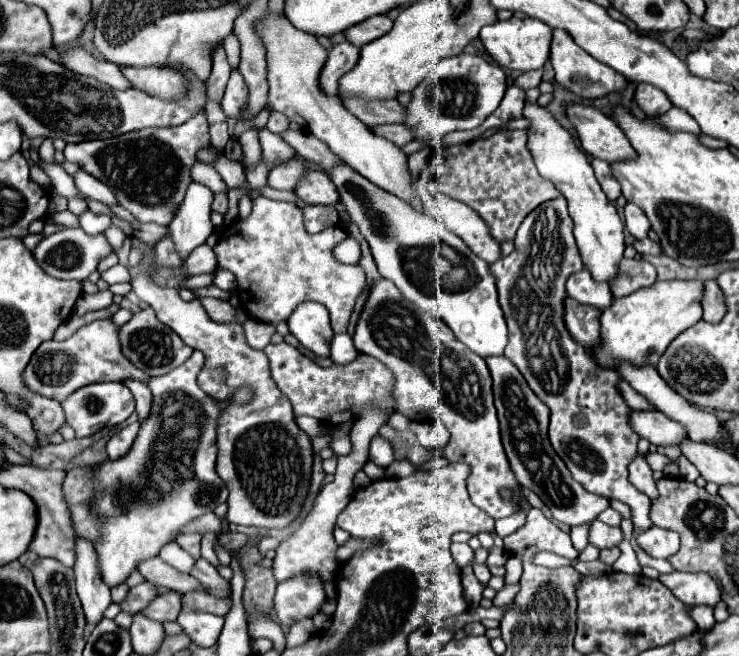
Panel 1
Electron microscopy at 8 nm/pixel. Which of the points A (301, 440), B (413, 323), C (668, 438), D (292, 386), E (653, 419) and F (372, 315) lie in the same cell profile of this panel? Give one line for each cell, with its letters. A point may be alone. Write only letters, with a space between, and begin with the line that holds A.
A
B F
C E
D

